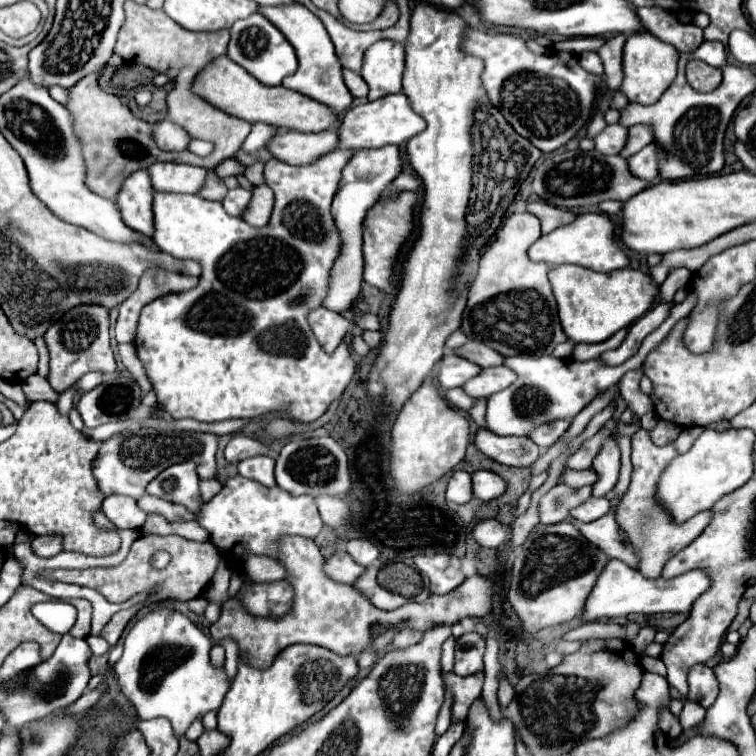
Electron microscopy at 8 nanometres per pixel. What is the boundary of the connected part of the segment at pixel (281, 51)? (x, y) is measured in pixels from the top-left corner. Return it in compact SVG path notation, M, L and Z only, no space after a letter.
M252 13L250 17L236 21L230 27L230 45L228 45L228 57L242 65L248 73L252 73L258 81L264 85L280 85L282 79L298 69L298 59L294 53L294 47L286 41L286 37L280 33L280 29L270 23L260 13Z

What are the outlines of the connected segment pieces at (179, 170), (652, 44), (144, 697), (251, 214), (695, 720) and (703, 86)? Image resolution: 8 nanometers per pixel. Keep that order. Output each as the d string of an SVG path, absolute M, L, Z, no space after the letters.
M154 163L150 165L150 177L156 191L162 193L190 193L196 195L204 183L208 169L184 165L184 163Z
M650 31L632 33L624 45L624 83L622 83L620 91L628 97L628 101L634 101L640 105L650 105L650 103L658 101L658 97L674 81L676 63L678 63L678 51L672 45L660 41Z
M170 609L150 611L146 617L136 621L134 627L124 637L124 655L114 665L114 671L118 675L120 691L134 705L138 717L140 719L154 719L154 717L168 719L172 723L174 735L180 739L184 737L194 717L204 715L212 709L220 709L224 695L230 687L230 681L224 669L216 669L214 665L210 665L210 657L208 657L210 647L212 647L212 641L188 617L176 611L170 611Z
M268 185L256 187L252 203L250 203L250 209L244 213L244 221L248 221L254 227L268 225L270 215L272 215L272 207L274 207L274 193L272 193L272 189Z
M686 701L684 709L680 713L680 725L682 729L688 729L692 725L698 725L706 717L706 709L694 701Z
M698 63L698 65L702 65L702 69L698 67L698 69L688 69L688 71L686 71L688 83L690 83L694 89L702 91L702 93L714 91L714 89L720 85L720 81L722 81L720 69L708 67L708 65L704 65L704 63Z

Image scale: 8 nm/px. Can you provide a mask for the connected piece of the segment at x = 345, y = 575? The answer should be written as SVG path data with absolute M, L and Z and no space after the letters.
M336 551L326 561L324 569L330 577L334 577L334 581L342 581L342 583L354 583L366 571L366 567L354 563L354 559L344 551Z

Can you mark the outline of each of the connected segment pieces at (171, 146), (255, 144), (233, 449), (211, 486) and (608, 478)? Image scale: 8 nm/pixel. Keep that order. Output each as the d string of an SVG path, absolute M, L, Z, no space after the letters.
M160 121L154 127L154 141L162 151L186 151L192 137L188 131L172 121Z
M254 123L250 135L246 137L246 141L242 143L242 151L244 153L254 153L260 149L266 149L270 139L278 133L278 127L268 125L268 123Z
M234 435L224 449L224 457L228 463L240 463L248 457L266 455L266 453L268 453L268 447L264 447L260 441L246 435Z
M216 479L200 481L200 491L202 491L202 499L204 499L204 501L210 501L220 489L222 489L222 483L216 481Z
M606 437L598 457L594 459L594 471L598 473L598 483L594 485L594 497L604 497L618 481L620 473L620 447L614 437Z

